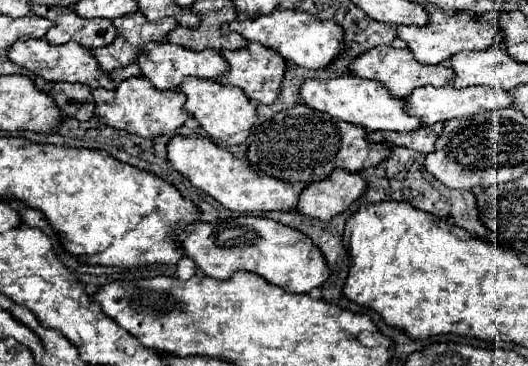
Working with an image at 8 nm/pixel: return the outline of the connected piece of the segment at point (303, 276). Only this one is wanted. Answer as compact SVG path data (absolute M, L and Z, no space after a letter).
M239 216L239 218L229 218L229 220L217 220L213 224L195 222L185 232L181 232L179 238L181 238L183 250L187 252L189 258L195 260L199 270L203 270L207 276L213 276L217 280L229 280L237 270L249 270L249 272L263 276L267 282L271 282L275 286L281 286L281 288L297 292L297 294L307 294L313 288L323 286L331 276L331 270L327 266L323 252L319 250L317 244L313 244L313 240L309 236L305 236L299 230L293 230L281 222L263 218L263 216Z

